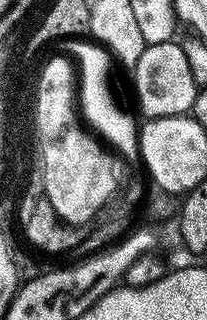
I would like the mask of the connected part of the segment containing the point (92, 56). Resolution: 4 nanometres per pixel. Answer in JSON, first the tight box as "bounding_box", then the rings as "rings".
{"bounding_box":[69,37,140,160],"rings":[[[78,37],[72,38],[69,43],[71,44],[71,52],[69,52],[70,58],[77,61],[77,71],[81,76],[81,86],[78,88],[77,93],[81,102],[82,114],[86,120],[88,118],[91,121],[92,124],[90,123],[90,126],[94,128],[112,148],[115,146],[127,159],[138,160],[140,158],[140,128],[137,126],[137,123],[135,127],[134,121],[131,120],[130,113],[123,111],[122,105],[115,100],[115,95],[111,92],[111,83],[107,80],[107,70],[110,69],[112,60],[102,46],[96,45],[91,41],[88,41],[89,43],[83,42],[87,41]]]}

